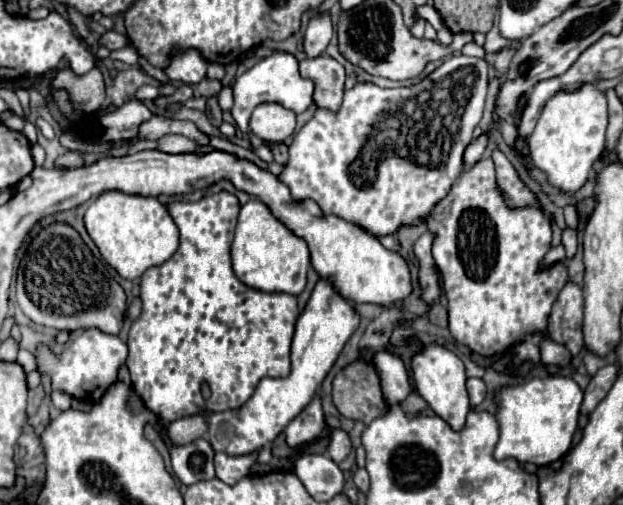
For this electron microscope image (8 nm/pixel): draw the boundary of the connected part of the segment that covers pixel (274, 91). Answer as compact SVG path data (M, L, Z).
M276 52L260 62L256 62L250 70L246 70L242 76L236 78L232 84L232 94L234 94L234 106L232 106L232 118L236 120L236 126L246 132L248 130L248 120L258 104L264 102L276 102L282 104L284 108L302 114L310 104L312 104L312 92L314 84L310 80L304 80L298 72L298 62L292 54L288 52Z

